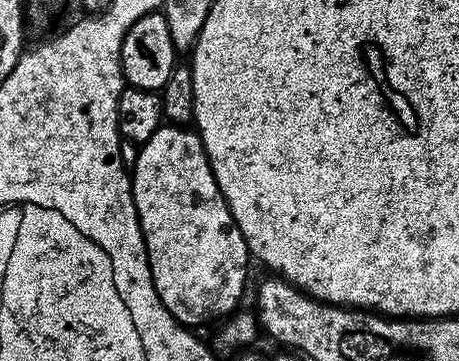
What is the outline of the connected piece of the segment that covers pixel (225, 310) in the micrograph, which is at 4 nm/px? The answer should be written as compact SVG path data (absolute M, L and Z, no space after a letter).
M162 124L139 147L140 155L131 167L132 195L136 215L148 253L154 288L177 322L197 328L215 318L224 320L241 305L244 285L248 282L248 245L226 204L224 194L214 180L204 145L195 129L183 125Z

